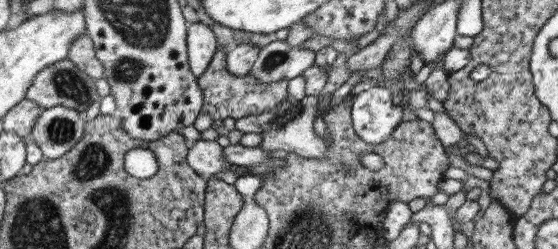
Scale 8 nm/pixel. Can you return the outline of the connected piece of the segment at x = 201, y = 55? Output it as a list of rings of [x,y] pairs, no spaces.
[[[195,22],[188,24],[186,35],[188,62],[197,77],[205,73],[219,45],[211,28]]]

